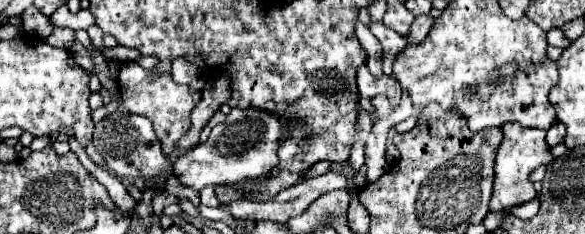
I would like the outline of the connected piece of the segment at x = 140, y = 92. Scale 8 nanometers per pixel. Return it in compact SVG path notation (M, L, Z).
M136 61L120 63L118 83L120 83L120 97L122 97L124 107L130 113L146 115L154 123L154 131L162 143L162 151L166 155L178 155L180 149L176 145L192 127L190 113L196 107L200 93L188 85L174 83L172 75L160 75L158 79L154 79L154 75L148 69L142 69Z

